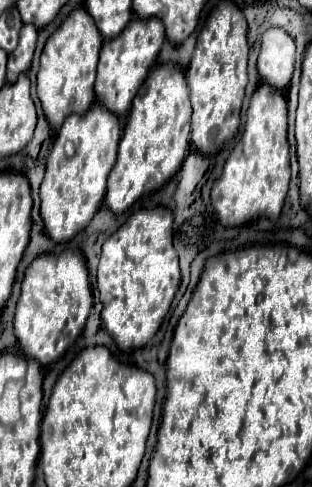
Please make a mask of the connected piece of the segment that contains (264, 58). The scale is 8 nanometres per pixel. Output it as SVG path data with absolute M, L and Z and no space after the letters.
M269 28L261 40L257 70L263 82L287 90L295 64L295 42L283 28Z

